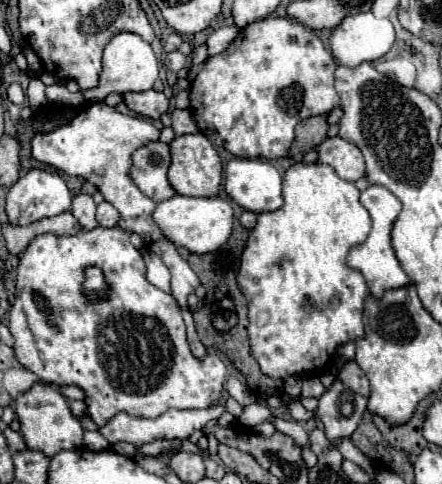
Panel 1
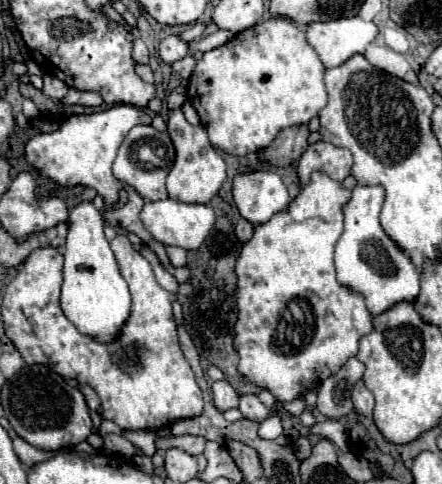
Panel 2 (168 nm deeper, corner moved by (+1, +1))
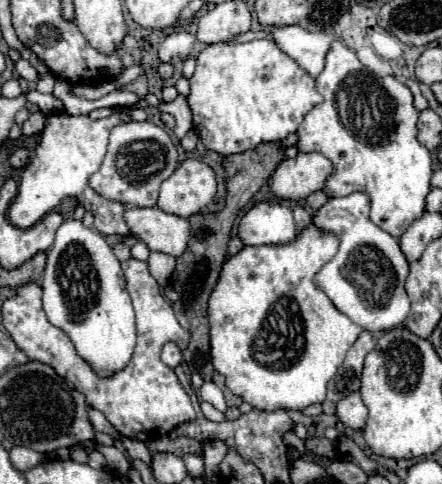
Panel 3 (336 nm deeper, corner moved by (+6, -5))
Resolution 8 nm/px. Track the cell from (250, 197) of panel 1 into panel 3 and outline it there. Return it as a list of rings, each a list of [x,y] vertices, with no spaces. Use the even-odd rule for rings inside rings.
[[[260,202],[240,220],[238,236],[246,246],[288,244],[296,238],[292,210],[276,202]]]

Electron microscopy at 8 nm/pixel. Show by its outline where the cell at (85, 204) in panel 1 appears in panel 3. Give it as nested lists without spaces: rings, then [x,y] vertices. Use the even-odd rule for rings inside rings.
[[[66,220],[58,232],[54,246],[46,254],[46,268],[42,276],[42,302],[44,312],[50,324],[64,330],[68,338],[72,340],[78,356],[90,364],[96,376],[108,378],[120,370],[126,368],[134,354],[136,346],[136,326],[134,326],[134,308],[130,302],[130,296],[126,292],[124,274],[120,268],[120,262],[116,260],[112,248],[106,244],[104,236],[96,232],[94,228],[82,226],[78,220]]]

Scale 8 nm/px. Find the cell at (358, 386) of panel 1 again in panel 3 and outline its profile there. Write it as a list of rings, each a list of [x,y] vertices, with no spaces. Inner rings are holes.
[[[354,392],[346,398],[342,398],[336,406],[336,416],[342,420],[342,424],[346,424],[348,428],[354,430],[362,430],[368,418],[368,410],[360,398],[360,392]]]

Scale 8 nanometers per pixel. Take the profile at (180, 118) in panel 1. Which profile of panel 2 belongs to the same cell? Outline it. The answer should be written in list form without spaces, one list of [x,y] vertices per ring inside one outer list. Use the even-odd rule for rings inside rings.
[[[179,86],[179,88],[175,88],[175,90],[169,94],[169,98],[167,98],[167,108],[169,108],[169,110],[181,108],[185,100],[187,100],[187,90],[185,90],[183,86]]]

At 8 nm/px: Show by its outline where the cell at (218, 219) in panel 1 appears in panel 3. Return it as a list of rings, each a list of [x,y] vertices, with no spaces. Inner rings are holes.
[[[126,208],[124,220],[134,236],[138,236],[152,252],[178,258],[190,240],[188,220],[166,214],[160,208]]]

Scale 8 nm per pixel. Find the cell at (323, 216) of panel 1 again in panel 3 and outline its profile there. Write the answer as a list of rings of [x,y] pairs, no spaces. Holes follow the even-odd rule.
[[[310,224],[308,230],[300,232],[296,236],[294,242],[284,244],[284,246],[244,246],[236,256],[226,258],[222,272],[218,276],[218,284],[214,286],[210,300],[208,300],[208,322],[210,322],[210,356],[212,356],[212,366],[216,372],[220,372],[226,378],[226,388],[240,396],[244,402],[248,402],[252,408],[256,410],[304,410],[310,404],[318,404],[326,398],[326,384],[328,380],[332,380],[332,376],[336,374],[336,370],[340,368],[340,364],[344,362],[346,352],[350,350],[350,346],[356,342],[356,336],[362,332],[362,328],[358,324],[354,324],[348,316],[344,316],[342,312],[336,310],[336,306],[328,300],[328,296],[324,296],[324,292],[320,292],[314,284],[312,278],[314,274],[336,254],[338,248],[338,240],[332,234],[320,232],[314,224]]]

